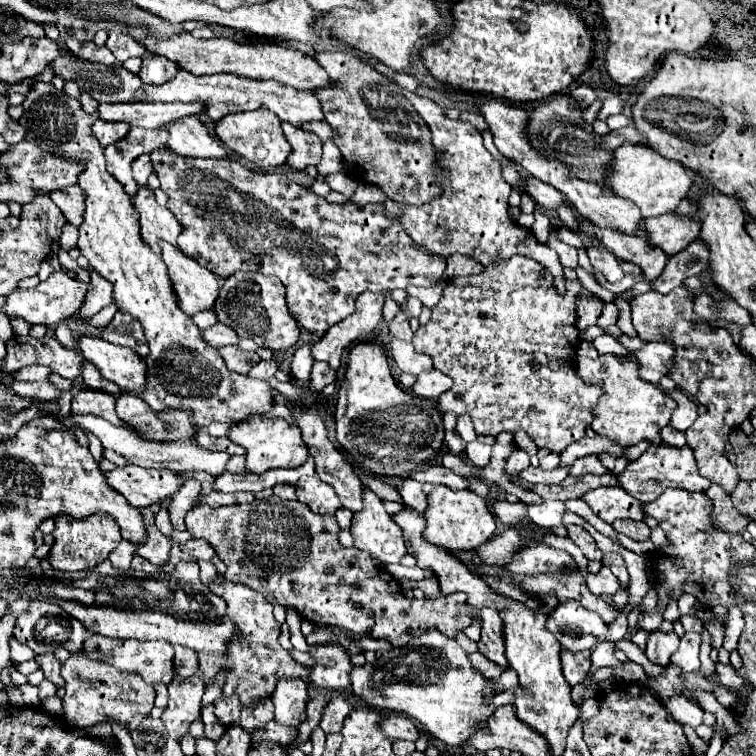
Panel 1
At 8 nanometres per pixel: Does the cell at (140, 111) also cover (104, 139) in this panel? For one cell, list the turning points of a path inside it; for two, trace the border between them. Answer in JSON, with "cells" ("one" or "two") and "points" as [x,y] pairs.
{"cells":"two","points":[[99,119],[108,120],[109,122],[124,122],[128,125],[131,125],[132,127]]}

